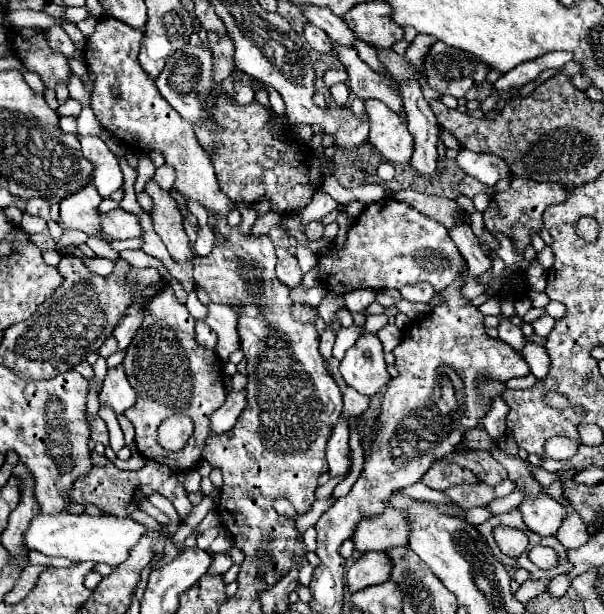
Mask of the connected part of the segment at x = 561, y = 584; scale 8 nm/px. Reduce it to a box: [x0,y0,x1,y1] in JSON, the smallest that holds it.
[548,572,572,597]

